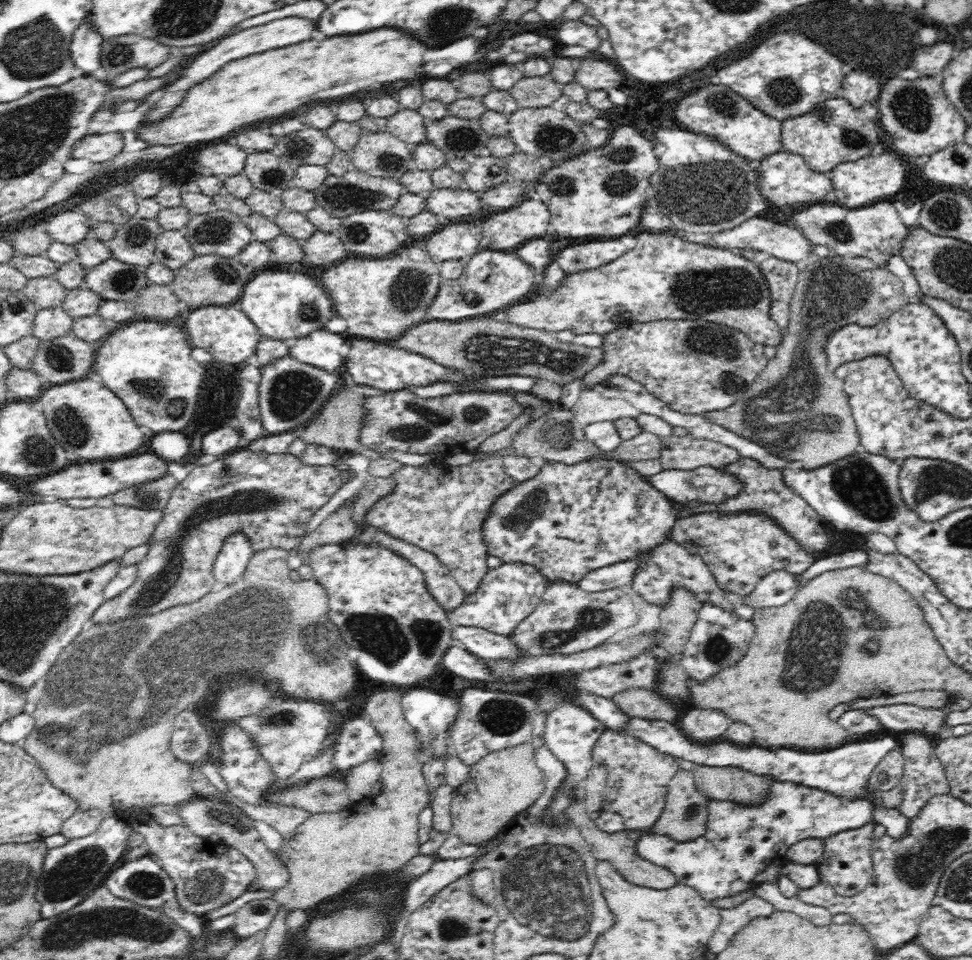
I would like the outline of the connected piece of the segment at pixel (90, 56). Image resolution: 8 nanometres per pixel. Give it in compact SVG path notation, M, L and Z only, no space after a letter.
M89 10L82 24L73 34L69 47L71 60L85 74L90 74L100 68L100 56L104 40L104 37L93 26Z

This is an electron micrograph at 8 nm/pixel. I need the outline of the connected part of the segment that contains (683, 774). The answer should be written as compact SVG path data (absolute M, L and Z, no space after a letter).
M680 769L668 784L668 794L664 812L648 831L654 834L668 835L678 842L686 842L705 833L707 827L710 800L695 785L694 775L690 771Z

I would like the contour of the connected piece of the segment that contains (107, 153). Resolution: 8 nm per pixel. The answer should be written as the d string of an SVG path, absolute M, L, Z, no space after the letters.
M120 132L86 135L74 146L72 158L88 158L93 162L110 161L124 150L124 137Z

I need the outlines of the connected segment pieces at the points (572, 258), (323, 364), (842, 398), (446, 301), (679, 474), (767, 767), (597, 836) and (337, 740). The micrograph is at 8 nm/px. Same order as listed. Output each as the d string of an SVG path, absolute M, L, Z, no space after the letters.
M630 235L616 240L582 242L578 246L556 246L555 258L565 273L595 269L632 250L632 247L636 246L636 241L636 237Z
M325 329L315 330L303 337L291 340L289 354L316 368L337 373L345 364L345 358L340 354L345 335L330 333Z
M831 254L826 258L819 258L817 261L808 264L804 270L799 271L798 283L794 294L791 298L790 310L789 310L789 323L781 329L782 342L776 347L776 354L771 358L766 365L766 368L756 377L756 380L747 388L745 393L728 408L724 410L716 410L712 412L706 412L703 416L710 419L712 423L720 425L740 436L746 437L748 440L763 446L770 454L776 457L784 458L786 461L800 462L803 464L805 470L815 470L832 464L838 460L852 456L856 454L860 448L860 435L856 430L856 423L852 416L852 409L848 404L848 393L844 392L843 382L835 375L835 371L828 364L828 357L826 357L826 351L824 351L824 344L828 340L828 336L834 332L834 330L840 330L842 326L848 326L848 324L859 324L860 326L876 326L880 322L889 319L892 315L904 305L911 302L909 296L905 293L902 282L898 279L898 276L892 274L888 269L882 266L877 266L877 269L861 270L856 266L850 264L850 262L841 257L838 254Z
M492 250L478 251L470 257L470 262L460 278L444 280L438 289L436 298L427 308L424 322L428 321L464 321L466 319L490 316L496 310L507 309L510 305L527 299L538 292L543 285L542 273L520 257L508 252L492 252Z
M702 466L695 470L663 470L655 476L645 477L652 486L662 492L668 499L680 505L704 503L704 505L720 505L741 494L743 483L732 474L723 472L719 467Z
M630 718L626 724L626 730L630 735L640 738L656 750L674 756L678 760L688 760L702 766L737 766L758 776L771 776L773 780L778 782L792 782L814 787L842 798L871 800L873 802L874 822L885 826L892 838L902 838L908 830L910 819L902 815L897 808L886 808L882 804L878 791L870 791L866 787L875 766L880 764L882 757L888 754L893 746L897 746L897 741L892 740L889 736L882 736L880 740L870 740L870 742L852 742L852 744L840 746L840 748L830 750L830 752L810 754L810 752L796 752L796 750L788 749L766 750L766 748L760 748L754 744L737 745L729 740L709 744L697 743L687 738L677 724L665 720Z
M578 799L567 806L565 810L567 818L569 818L573 824L575 824L582 834L583 839L590 845L591 852L598 861L611 862L616 870L632 884L638 886L652 887L656 890L666 890L668 887L676 886L679 881L674 878L675 874L672 874L668 869L651 864L648 860L644 860L641 856L637 855L635 851L635 842L639 839L644 830L627 830L609 833L600 830L595 823L595 820L590 819L586 812L585 799Z
M365 716L345 721L332 736L325 738L323 747L332 748L331 764L338 770L358 766L370 759L378 759L383 741Z

